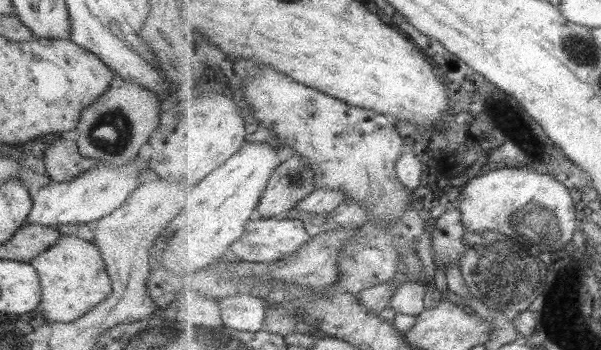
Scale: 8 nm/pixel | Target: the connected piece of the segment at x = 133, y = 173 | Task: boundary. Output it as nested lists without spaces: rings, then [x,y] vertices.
[[[135,160],[124,166],[100,162],[96,168],[79,174],[70,182],[52,182],[41,187],[38,194],[32,197],[32,208],[26,217],[30,224],[56,227],[58,224],[78,224],[92,222],[108,216],[120,208],[127,196],[138,186],[139,174],[148,167],[148,161]]]

